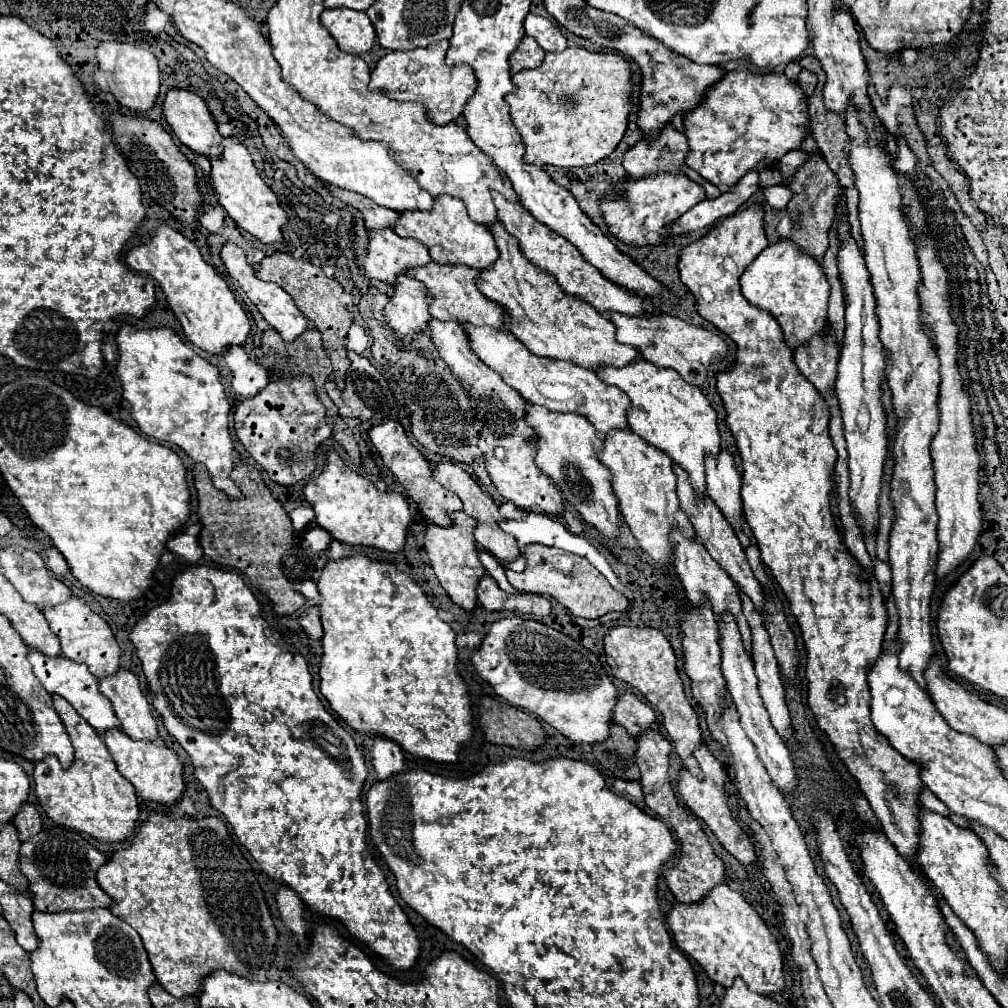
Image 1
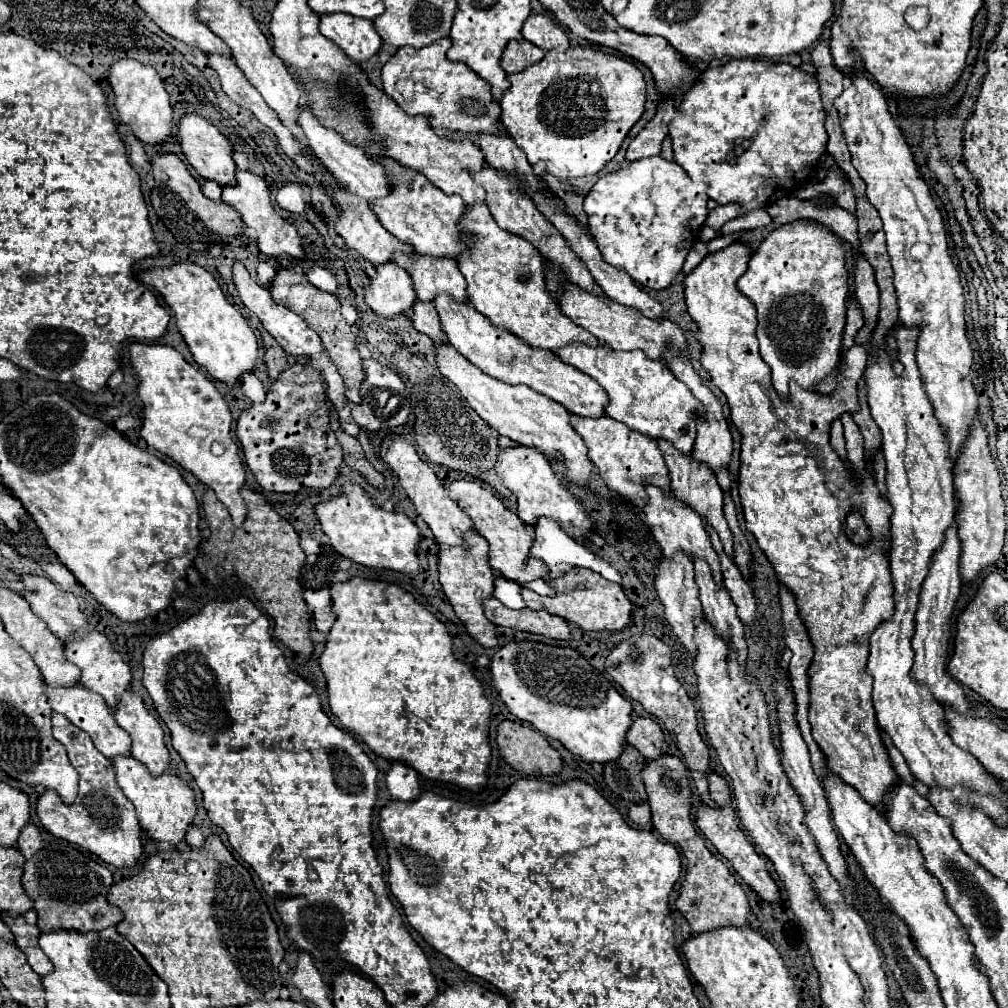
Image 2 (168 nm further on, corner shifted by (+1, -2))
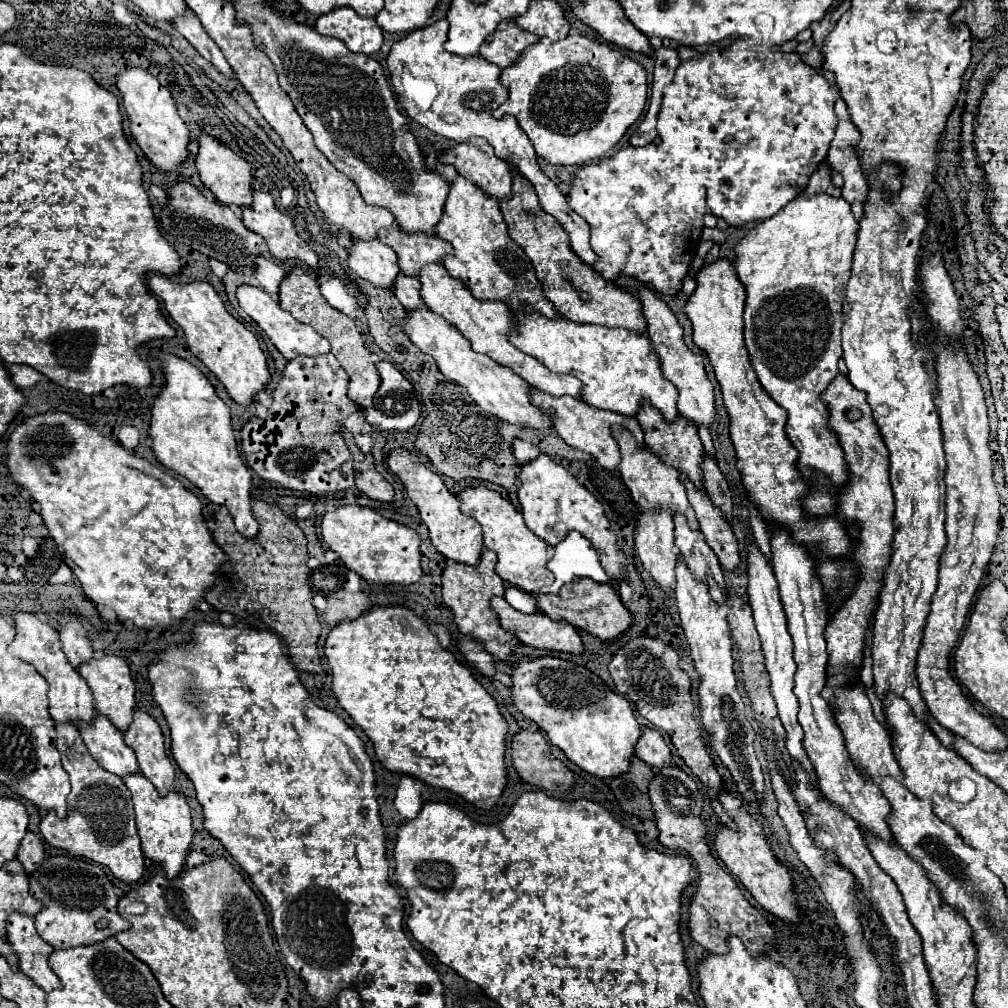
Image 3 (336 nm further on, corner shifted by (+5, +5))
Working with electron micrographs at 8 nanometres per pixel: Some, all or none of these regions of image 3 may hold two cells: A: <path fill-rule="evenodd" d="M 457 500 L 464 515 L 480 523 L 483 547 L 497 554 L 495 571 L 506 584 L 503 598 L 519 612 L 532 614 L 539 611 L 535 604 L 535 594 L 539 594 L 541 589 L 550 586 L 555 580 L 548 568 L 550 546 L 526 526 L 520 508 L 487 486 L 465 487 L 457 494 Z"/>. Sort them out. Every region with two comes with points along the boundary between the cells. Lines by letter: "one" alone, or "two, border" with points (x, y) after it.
A: two, border (506, 586), (519, 587), (534, 595)

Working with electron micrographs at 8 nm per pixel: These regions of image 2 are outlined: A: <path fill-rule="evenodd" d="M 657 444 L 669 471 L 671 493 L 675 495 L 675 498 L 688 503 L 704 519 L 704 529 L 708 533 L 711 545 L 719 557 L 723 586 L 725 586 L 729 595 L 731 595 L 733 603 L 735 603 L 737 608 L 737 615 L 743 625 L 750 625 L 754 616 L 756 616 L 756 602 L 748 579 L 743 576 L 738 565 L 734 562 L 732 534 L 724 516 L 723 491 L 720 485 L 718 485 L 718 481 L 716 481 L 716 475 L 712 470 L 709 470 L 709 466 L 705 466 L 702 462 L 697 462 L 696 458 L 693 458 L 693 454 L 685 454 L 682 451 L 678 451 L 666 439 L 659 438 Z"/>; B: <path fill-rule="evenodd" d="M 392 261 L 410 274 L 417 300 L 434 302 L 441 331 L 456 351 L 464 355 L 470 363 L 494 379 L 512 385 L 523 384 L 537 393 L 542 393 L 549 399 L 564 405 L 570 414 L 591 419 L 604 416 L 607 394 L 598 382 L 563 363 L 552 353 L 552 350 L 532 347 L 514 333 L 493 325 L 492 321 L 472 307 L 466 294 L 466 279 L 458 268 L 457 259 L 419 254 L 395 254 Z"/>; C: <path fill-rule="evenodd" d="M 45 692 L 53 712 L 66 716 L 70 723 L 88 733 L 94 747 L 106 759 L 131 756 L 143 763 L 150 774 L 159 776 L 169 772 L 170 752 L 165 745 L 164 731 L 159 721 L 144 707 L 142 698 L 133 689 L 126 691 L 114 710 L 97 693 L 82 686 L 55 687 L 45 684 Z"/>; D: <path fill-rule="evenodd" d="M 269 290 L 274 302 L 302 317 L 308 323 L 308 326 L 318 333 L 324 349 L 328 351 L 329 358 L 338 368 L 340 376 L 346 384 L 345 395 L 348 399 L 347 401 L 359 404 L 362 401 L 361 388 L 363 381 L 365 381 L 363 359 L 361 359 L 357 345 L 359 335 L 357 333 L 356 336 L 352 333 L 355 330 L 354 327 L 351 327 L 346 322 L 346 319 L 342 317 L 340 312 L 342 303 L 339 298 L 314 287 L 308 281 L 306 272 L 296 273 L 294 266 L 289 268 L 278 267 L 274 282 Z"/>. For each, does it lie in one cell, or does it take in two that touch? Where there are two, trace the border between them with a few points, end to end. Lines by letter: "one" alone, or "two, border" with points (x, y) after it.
A: two, border (704, 518), (718, 535), (722, 548), (732, 556)
B: two, border (433, 301), (432, 299), (442, 291), (447, 292), (459, 302), (467, 302)
C: two, border (113, 710), (115, 722), (130, 737), (131, 755)
D: one

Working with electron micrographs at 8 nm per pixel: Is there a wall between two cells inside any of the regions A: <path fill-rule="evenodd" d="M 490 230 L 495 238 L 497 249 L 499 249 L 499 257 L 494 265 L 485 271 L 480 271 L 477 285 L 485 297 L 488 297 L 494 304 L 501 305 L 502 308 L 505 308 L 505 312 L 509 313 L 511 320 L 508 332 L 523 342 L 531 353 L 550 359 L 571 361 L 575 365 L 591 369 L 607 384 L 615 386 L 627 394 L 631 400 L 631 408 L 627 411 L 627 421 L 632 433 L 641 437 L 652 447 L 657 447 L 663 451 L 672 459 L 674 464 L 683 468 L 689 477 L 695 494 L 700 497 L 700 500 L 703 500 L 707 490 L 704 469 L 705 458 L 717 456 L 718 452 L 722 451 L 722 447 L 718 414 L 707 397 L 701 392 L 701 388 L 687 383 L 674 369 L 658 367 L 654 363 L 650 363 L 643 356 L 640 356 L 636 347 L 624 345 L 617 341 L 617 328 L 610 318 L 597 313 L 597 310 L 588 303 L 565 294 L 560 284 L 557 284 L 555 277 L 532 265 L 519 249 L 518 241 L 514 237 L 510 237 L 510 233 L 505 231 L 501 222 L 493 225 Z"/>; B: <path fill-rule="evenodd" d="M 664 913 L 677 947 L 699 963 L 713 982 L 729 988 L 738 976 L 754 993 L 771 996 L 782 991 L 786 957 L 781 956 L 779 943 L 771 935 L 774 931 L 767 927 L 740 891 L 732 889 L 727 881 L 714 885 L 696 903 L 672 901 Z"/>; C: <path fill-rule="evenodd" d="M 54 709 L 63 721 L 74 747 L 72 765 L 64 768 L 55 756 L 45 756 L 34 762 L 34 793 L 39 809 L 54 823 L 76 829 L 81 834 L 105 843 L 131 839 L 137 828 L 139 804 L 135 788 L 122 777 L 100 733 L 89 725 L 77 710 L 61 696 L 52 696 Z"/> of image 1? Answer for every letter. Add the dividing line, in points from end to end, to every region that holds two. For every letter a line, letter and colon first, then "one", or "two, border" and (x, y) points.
A: two, border (640, 356), (624, 366), (603, 366), (596, 372)
B: one
C: one

